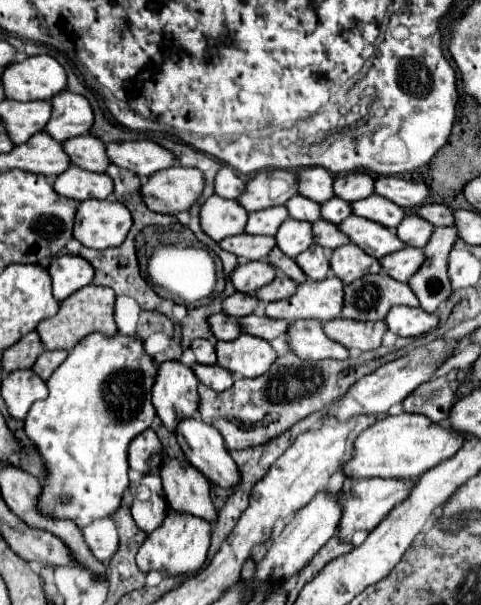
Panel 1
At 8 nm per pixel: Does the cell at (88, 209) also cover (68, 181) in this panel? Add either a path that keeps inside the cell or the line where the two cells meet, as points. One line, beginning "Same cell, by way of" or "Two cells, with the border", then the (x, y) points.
Two cells, with the border (78, 203), (81, 203), (83, 202), (83, 200), (88, 200), (91, 198), (97, 200), (106, 200), (108, 198), (111, 198)

